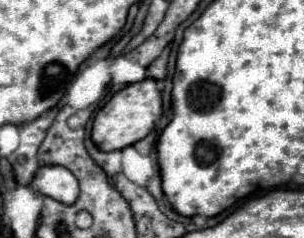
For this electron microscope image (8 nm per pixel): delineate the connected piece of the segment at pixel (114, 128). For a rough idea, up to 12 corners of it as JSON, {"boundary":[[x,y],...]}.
{"boundary":[[153,79],[125,85],[95,115],[101,151],[147,137],[159,119]]}

